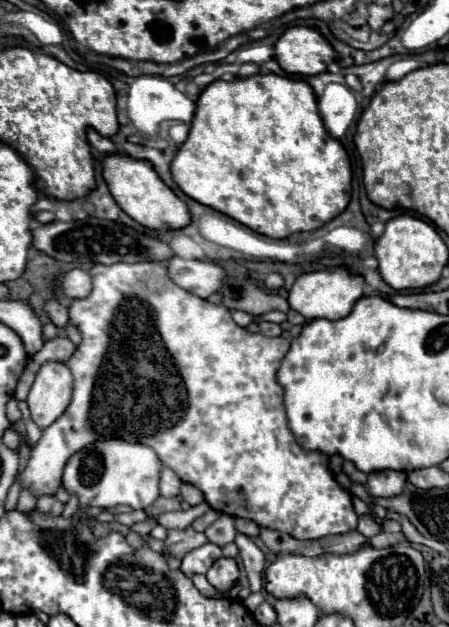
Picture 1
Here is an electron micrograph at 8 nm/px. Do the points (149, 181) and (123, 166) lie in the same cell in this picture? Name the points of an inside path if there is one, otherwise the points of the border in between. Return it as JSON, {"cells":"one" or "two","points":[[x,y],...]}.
{"cells":"one","points":[[141,169]]}

